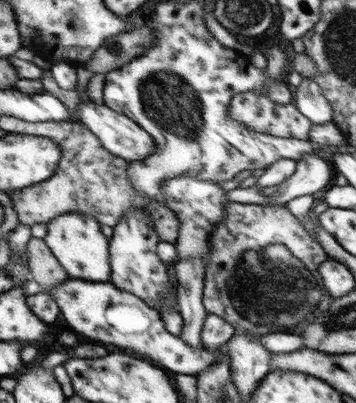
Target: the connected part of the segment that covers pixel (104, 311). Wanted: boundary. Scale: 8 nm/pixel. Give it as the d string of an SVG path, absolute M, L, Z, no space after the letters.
M70 279L53 287L50 292L57 300L66 322L74 332L81 332L79 336L85 336L85 340L117 346L117 349L155 362L172 374L197 376L218 360L217 351L189 346L180 336L168 331L161 312L132 292L121 291L111 282Z

